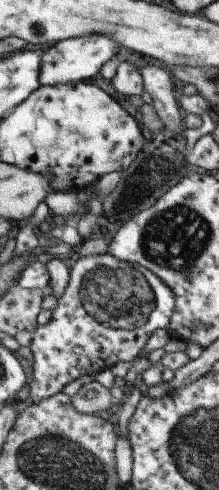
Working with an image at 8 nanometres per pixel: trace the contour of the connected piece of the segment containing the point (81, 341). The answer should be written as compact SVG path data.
M107 253L92 257L74 256L73 262L69 285L63 297L58 299L51 320L32 334L29 348L34 353L34 358L31 361L31 383L27 391L33 404L40 404L62 393L69 382L84 374L91 377L118 362L134 361L140 356L147 340L155 334L155 330L169 329L177 307L173 290L143 266L117 261Z

